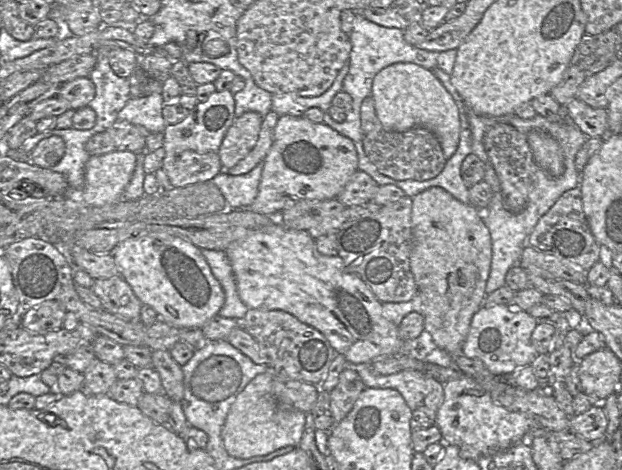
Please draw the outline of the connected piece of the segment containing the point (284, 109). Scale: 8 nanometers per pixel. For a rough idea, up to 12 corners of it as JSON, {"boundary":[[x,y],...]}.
{"boundary":[[348,62],[330,88],[317,97],[293,92],[272,94],[279,116],[303,116],[310,108],[324,113],[341,91]]}

